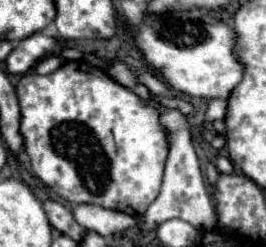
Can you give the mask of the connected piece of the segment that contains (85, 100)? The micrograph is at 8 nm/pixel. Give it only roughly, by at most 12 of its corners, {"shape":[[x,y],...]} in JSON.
{"shape":[[65,61],[17,83],[35,175],[141,217],[169,155],[159,111]]}

